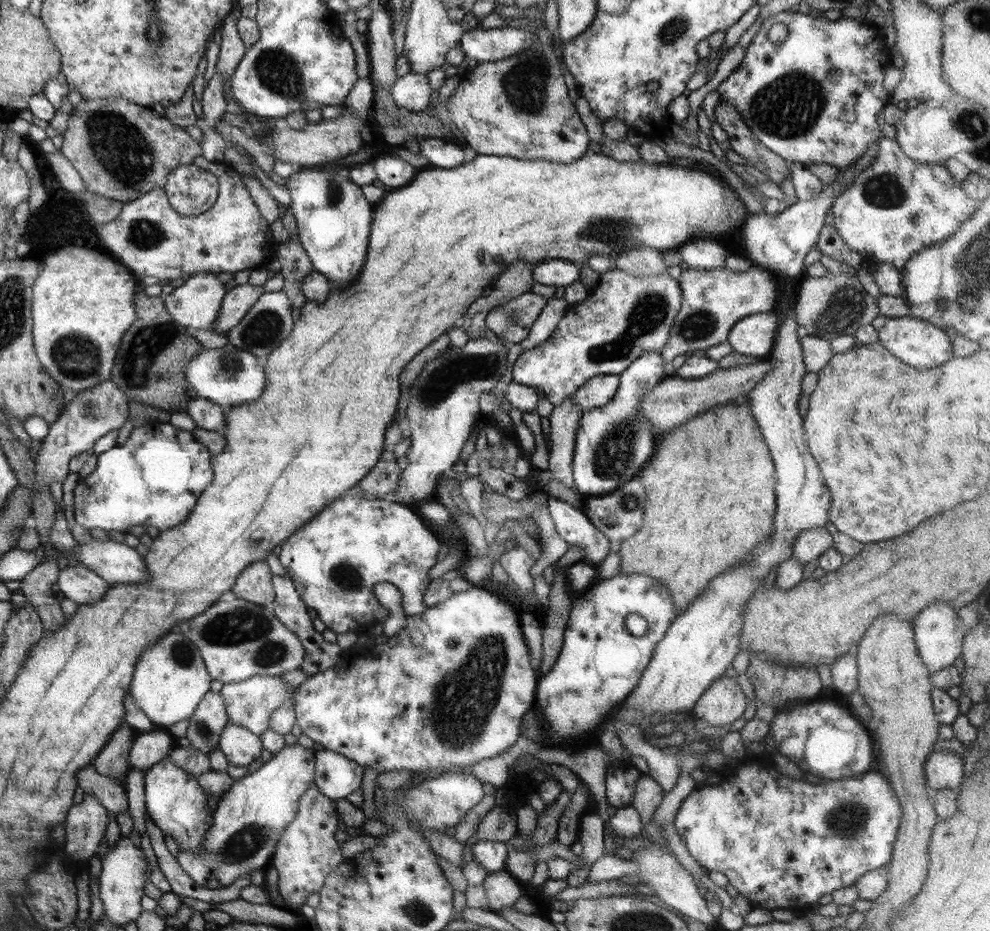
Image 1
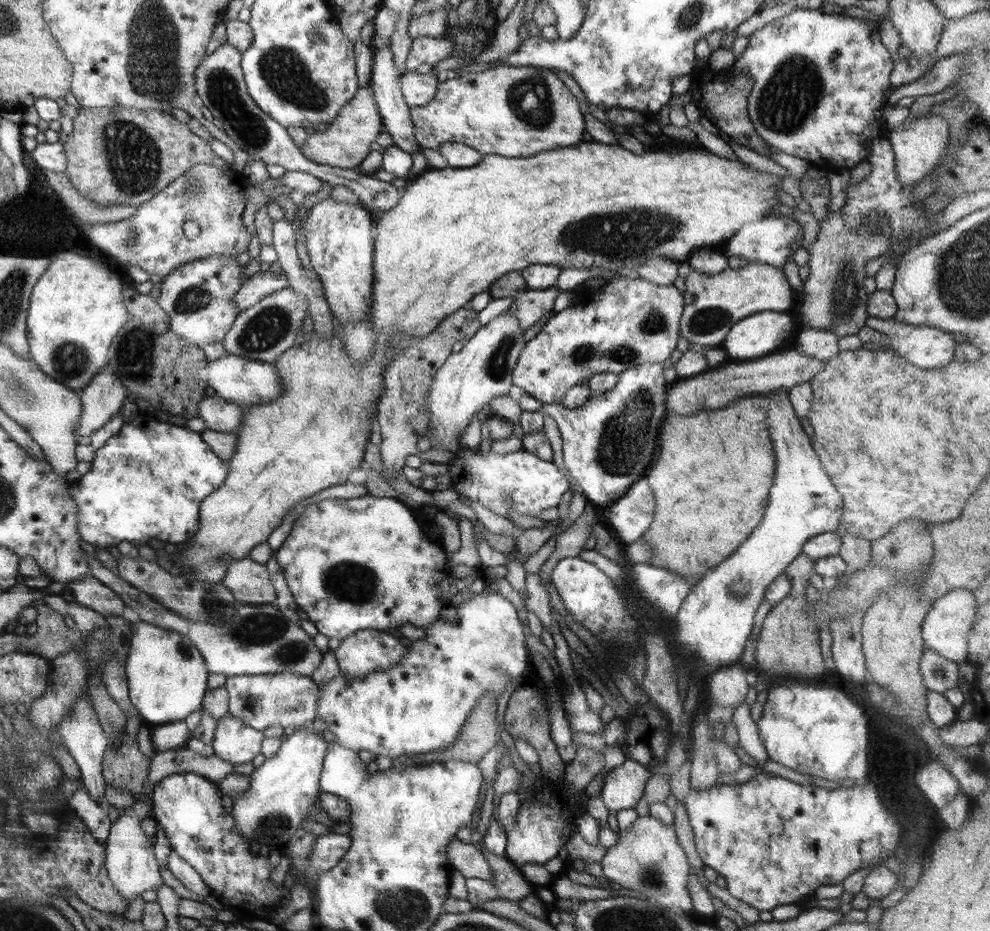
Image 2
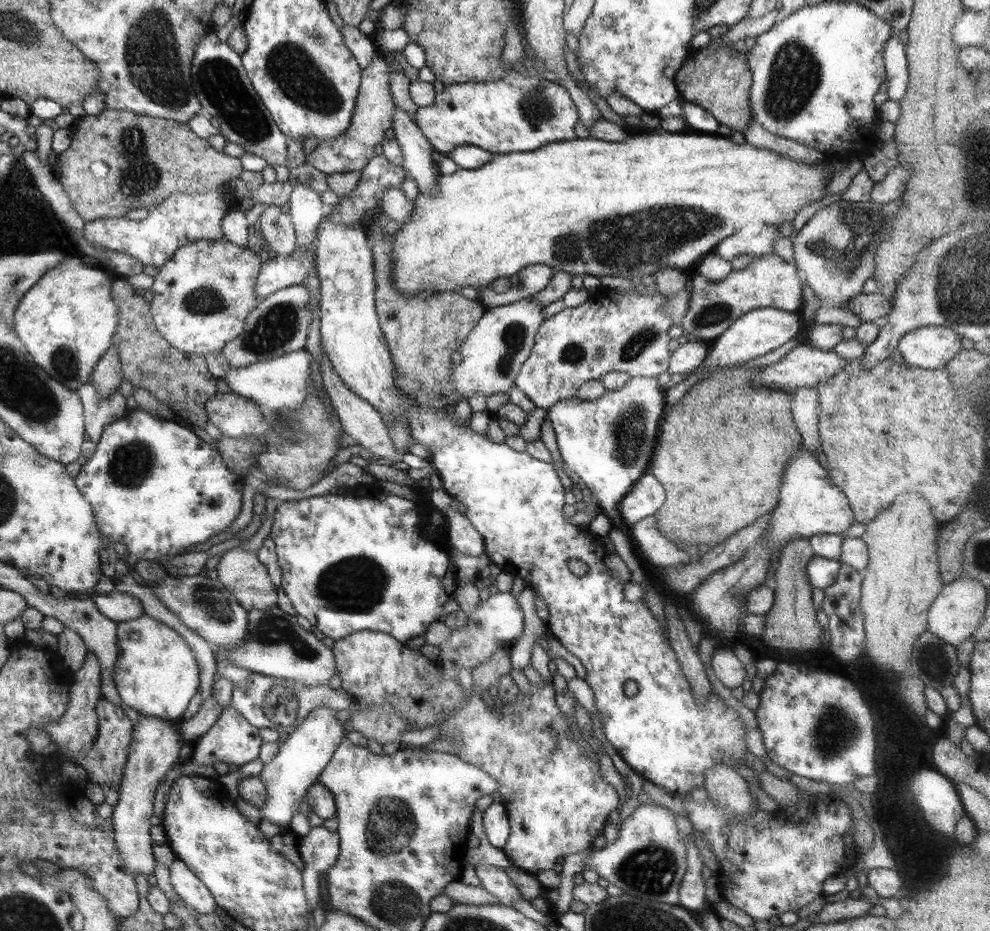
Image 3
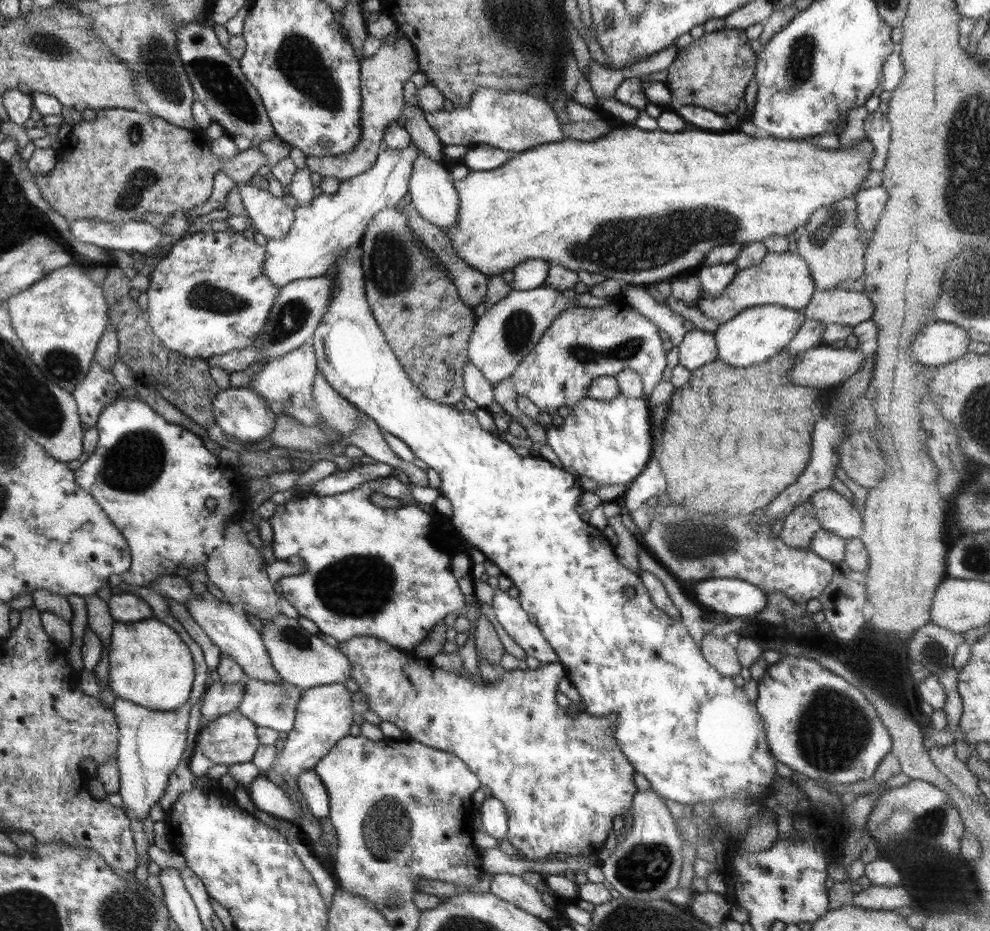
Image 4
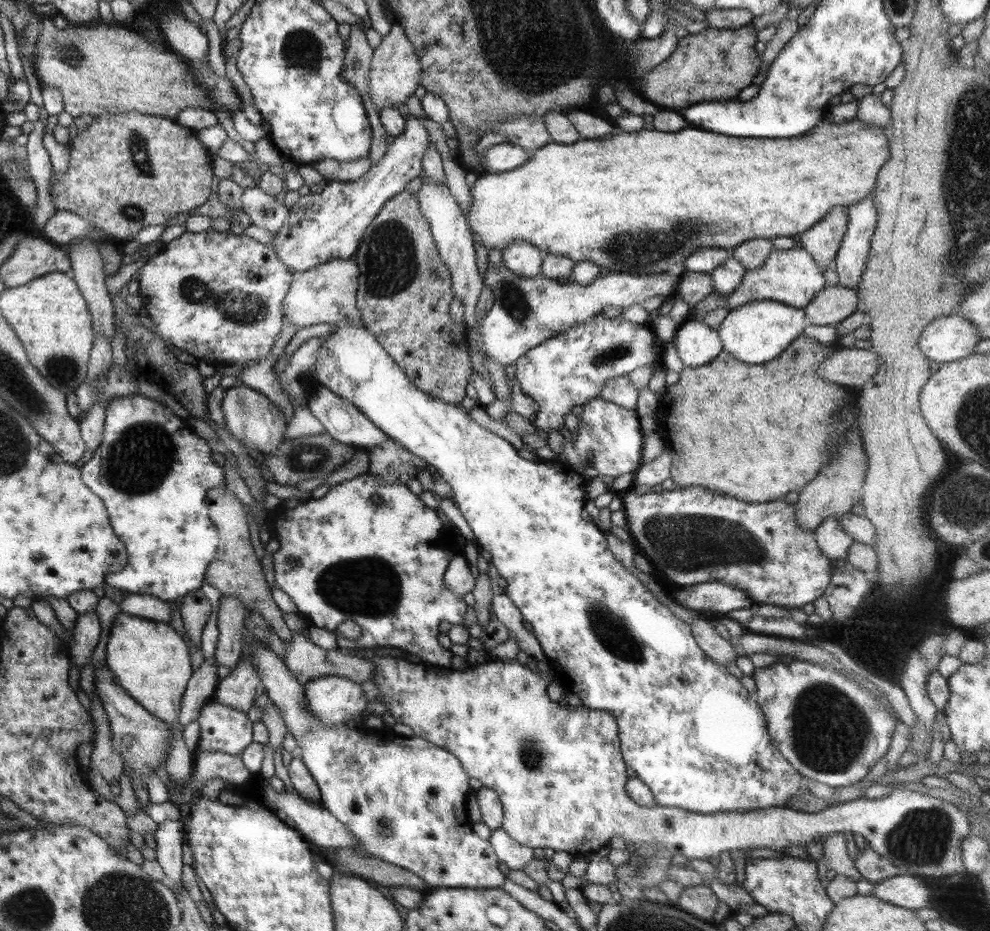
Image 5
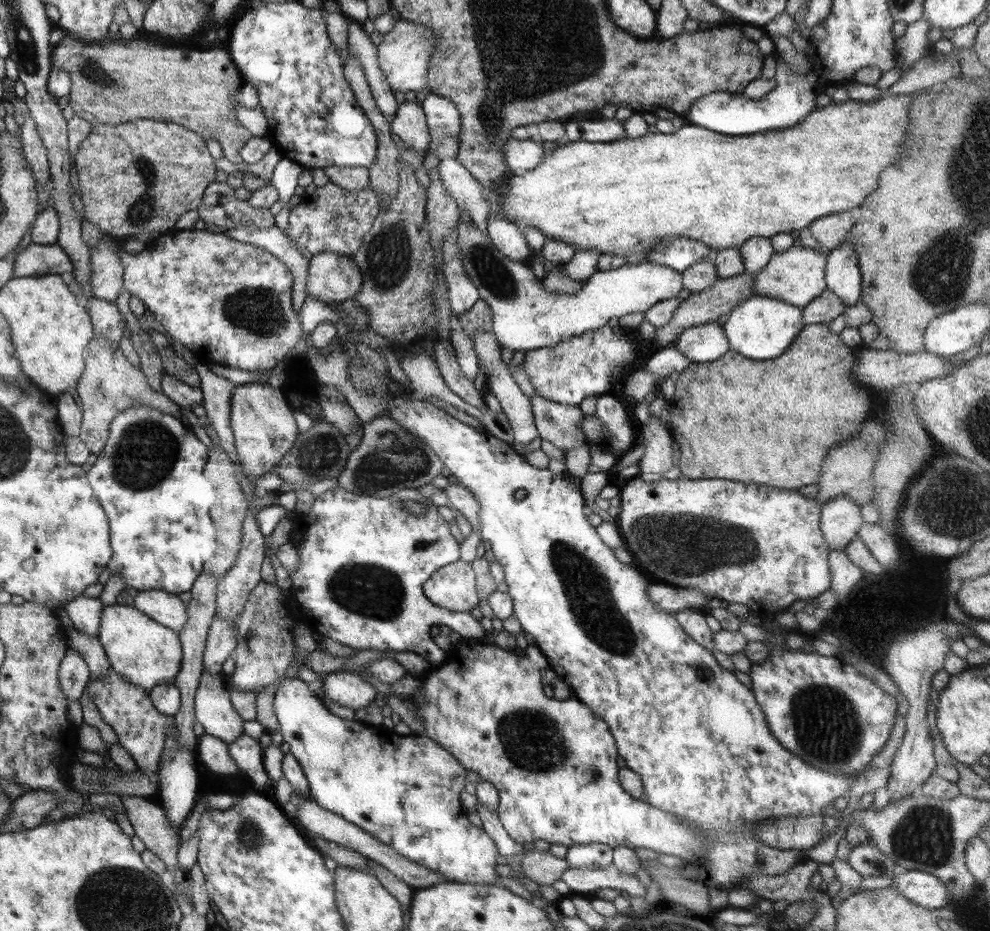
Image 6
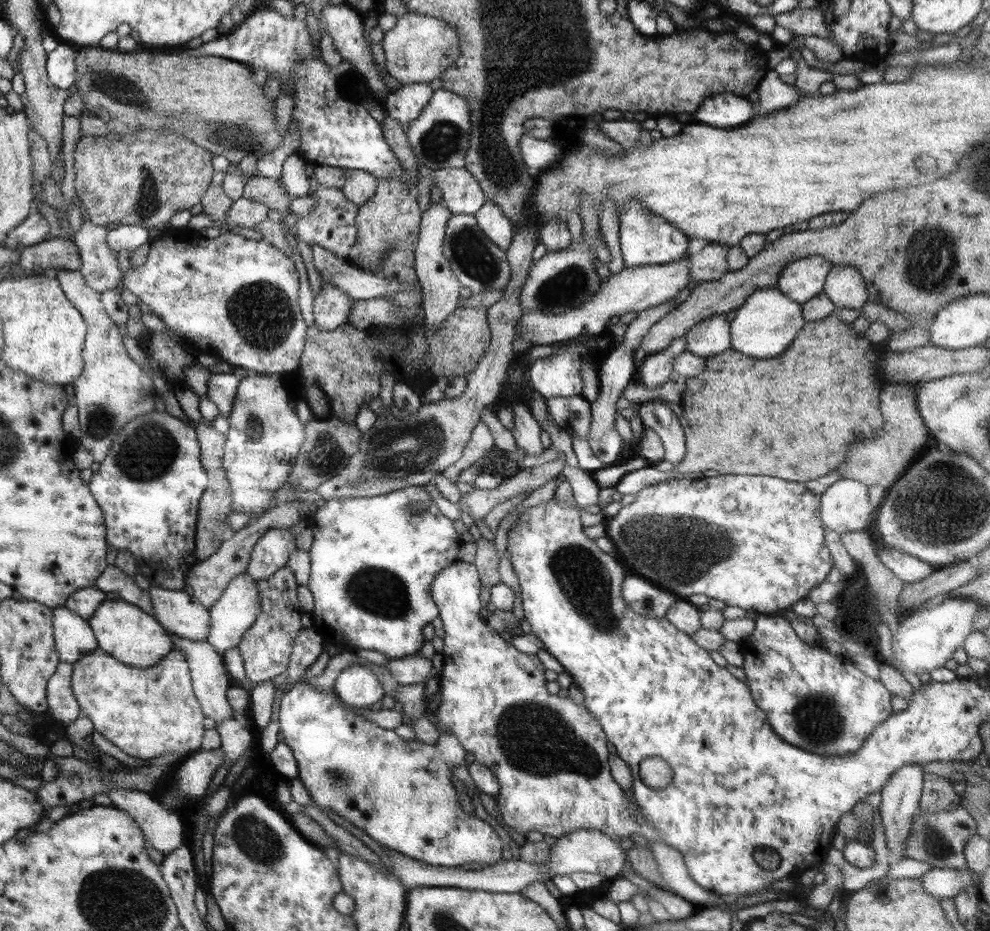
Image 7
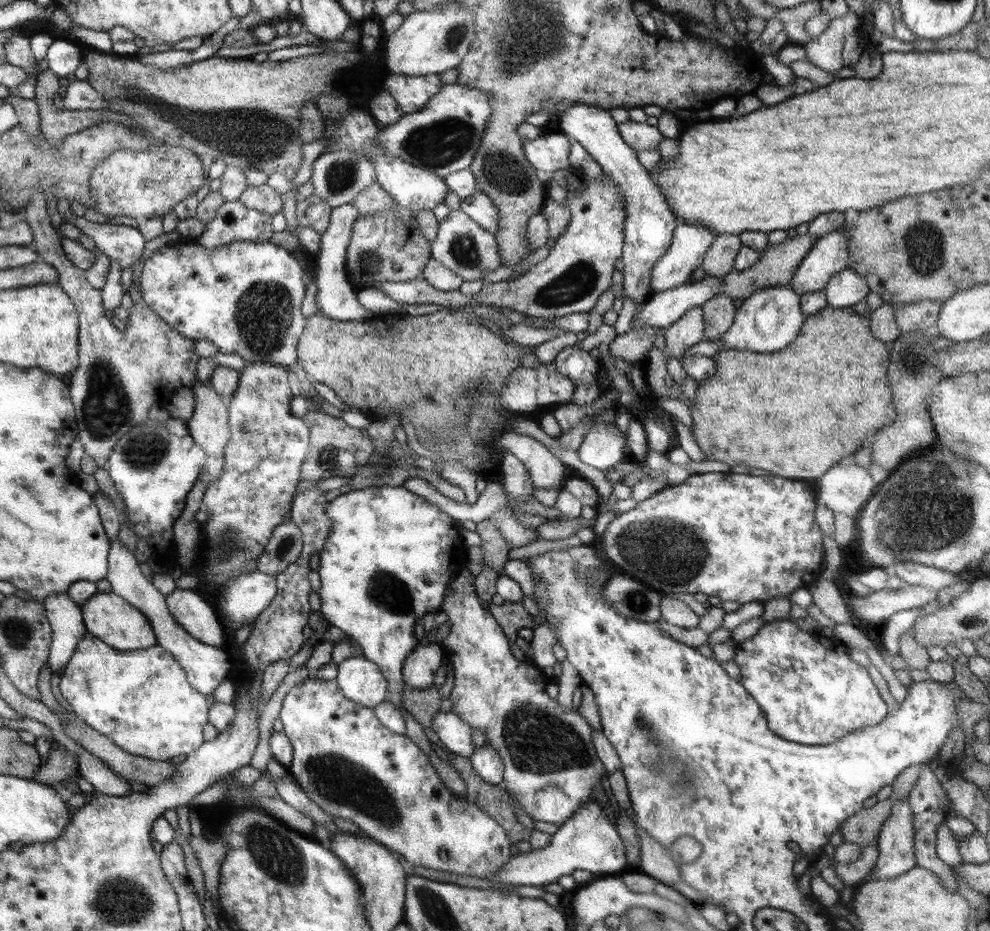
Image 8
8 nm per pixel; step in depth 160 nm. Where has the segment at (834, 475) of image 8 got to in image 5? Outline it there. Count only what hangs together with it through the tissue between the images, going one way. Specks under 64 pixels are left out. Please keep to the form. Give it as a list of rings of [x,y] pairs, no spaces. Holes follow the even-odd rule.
[[[842,516],[828,517],[813,531],[818,546],[832,560],[846,559],[850,545],[853,543],[852,537],[843,529],[839,517]]]

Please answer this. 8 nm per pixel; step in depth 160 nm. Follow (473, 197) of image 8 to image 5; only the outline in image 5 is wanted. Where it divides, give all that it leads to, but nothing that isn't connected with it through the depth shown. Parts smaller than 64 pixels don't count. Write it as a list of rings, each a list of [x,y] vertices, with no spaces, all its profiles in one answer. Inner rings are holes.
[[[515,240],[502,250],[503,263],[518,276],[529,279],[541,274],[543,252],[526,241]]]

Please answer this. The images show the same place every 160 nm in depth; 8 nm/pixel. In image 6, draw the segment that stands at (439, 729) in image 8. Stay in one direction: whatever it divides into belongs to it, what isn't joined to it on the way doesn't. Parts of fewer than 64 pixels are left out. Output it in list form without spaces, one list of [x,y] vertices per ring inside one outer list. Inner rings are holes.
[[[298,678],[282,679],[275,692],[273,707],[279,722],[283,742],[286,742],[290,746],[290,754],[293,754],[294,758],[300,763],[308,781],[311,799],[318,805],[329,812],[338,814],[338,816],[355,824],[358,828],[362,828],[362,830],[368,832],[374,839],[380,840],[382,844],[386,844],[390,848],[394,848],[394,851],[398,852],[399,855],[413,860],[414,863],[420,864],[422,867],[429,867],[430,872],[438,872],[442,876],[443,881],[462,884],[494,885],[494,880],[500,878],[495,870],[499,851],[496,848],[496,844],[494,844],[494,840],[491,840],[490,836],[482,828],[472,826],[468,818],[466,818],[467,811],[463,808],[460,801],[460,792],[462,792],[462,788],[465,788],[467,769],[451,752],[442,748],[441,744],[420,734],[414,733],[410,736],[396,734],[395,729],[388,729],[382,724],[372,726],[363,722],[360,717],[358,719],[345,720],[340,716],[334,715],[328,711],[328,707],[324,705],[324,701],[316,694],[315,685]]]

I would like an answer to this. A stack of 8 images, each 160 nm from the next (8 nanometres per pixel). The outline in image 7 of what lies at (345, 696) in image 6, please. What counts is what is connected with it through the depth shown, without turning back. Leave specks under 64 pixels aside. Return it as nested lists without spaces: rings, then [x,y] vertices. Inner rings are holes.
[[[362,664],[344,669],[336,679],[333,690],[346,705],[356,708],[371,707],[385,696],[378,677]]]

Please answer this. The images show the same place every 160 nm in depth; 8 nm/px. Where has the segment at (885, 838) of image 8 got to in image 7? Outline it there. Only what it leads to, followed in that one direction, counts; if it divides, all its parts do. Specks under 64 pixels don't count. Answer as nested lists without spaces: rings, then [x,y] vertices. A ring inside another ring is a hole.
[[[924,764],[905,766],[897,770],[880,791],[882,802],[878,810],[880,810],[880,817],[882,817],[884,837],[886,837],[889,850],[901,859],[905,857],[904,841],[910,835],[910,824],[921,811],[919,801],[923,789],[924,775]]]

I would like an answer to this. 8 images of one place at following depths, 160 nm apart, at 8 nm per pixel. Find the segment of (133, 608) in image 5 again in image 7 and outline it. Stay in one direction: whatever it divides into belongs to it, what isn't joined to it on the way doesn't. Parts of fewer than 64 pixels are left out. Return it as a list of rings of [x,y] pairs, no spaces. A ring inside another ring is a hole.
[[[151,585],[148,590],[154,618],[168,632],[193,641],[206,641],[210,632],[209,609],[184,590]]]

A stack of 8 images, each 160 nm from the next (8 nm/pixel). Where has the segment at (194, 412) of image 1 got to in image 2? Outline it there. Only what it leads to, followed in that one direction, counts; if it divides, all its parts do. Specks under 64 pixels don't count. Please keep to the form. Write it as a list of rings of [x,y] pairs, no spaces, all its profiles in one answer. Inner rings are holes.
[[[205,396],[197,408],[208,429],[223,433],[238,433],[245,410],[242,405],[233,404],[216,396]]]

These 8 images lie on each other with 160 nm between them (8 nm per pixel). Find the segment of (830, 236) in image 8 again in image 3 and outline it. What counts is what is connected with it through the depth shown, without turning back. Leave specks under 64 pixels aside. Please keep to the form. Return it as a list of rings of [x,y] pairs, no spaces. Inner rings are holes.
[[[774,253],[756,257],[752,264],[740,271],[733,270],[724,280],[708,280],[705,276],[696,273],[690,276],[692,291],[689,295],[689,307],[682,318],[685,334],[694,336],[711,343],[718,339],[740,316],[755,308],[779,308],[788,312],[799,312],[803,306],[803,281],[798,267],[793,262],[788,262]]]

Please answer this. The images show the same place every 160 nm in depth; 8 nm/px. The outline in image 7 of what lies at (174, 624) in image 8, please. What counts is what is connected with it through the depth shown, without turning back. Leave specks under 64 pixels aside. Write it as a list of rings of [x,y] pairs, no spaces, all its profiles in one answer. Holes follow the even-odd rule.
[[[115,564],[105,568],[104,574],[97,579],[95,587],[105,593],[117,592],[122,601],[134,604],[146,614],[155,616],[150,596],[148,596],[149,592],[138,586],[135,577],[127,575],[126,572],[118,569]],[[172,635],[173,650],[185,653],[185,659],[189,663],[192,672],[193,691],[201,703],[201,708],[206,716],[213,718],[216,723],[232,716],[233,708],[227,699],[227,690],[232,686],[231,677],[224,666],[223,655],[218,654],[214,647],[206,641],[193,641],[187,638]]]

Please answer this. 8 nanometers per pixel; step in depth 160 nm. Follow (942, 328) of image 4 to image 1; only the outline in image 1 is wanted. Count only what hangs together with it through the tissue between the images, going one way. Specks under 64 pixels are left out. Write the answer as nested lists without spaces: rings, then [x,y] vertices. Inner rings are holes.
[[[878,315],[872,320],[872,326],[878,332],[879,342],[902,363],[914,368],[930,369],[945,364],[953,358],[950,336],[944,329],[934,326],[916,317],[890,318]]]

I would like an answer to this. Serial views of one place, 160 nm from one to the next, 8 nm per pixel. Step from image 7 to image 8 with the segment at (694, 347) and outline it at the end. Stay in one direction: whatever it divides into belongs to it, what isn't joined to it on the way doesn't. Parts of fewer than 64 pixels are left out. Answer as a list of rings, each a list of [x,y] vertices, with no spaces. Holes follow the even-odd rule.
[[[727,294],[716,295],[701,307],[704,311],[704,340],[720,341],[733,324],[737,311],[734,299]]]

